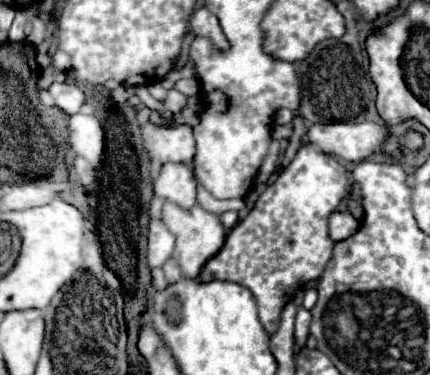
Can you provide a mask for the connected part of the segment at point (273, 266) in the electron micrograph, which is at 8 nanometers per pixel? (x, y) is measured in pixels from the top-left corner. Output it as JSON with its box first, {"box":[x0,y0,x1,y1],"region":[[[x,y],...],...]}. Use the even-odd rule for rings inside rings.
{"box":[200,145,348,333],"region":[[[302,145],[288,167],[278,173],[278,179],[266,187],[258,197],[256,205],[226,237],[224,247],[216,253],[202,269],[200,281],[232,281],[252,291],[258,303],[260,323],[268,333],[274,333],[280,323],[280,313],[284,305],[292,299],[294,291],[308,281],[314,281],[322,275],[326,263],[332,257],[334,241],[328,235],[328,217],[338,207],[342,197],[348,193],[348,177],[342,163],[326,153],[320,153],[314,145]]]}

